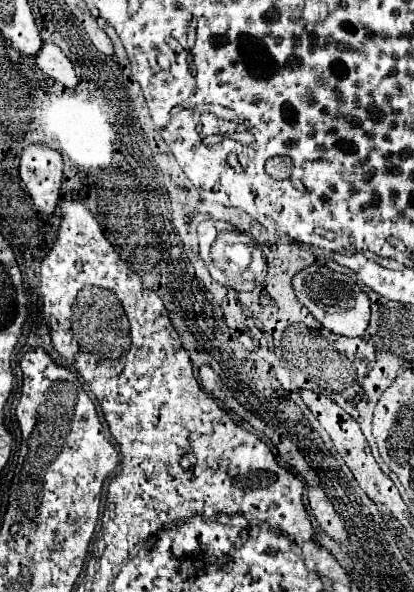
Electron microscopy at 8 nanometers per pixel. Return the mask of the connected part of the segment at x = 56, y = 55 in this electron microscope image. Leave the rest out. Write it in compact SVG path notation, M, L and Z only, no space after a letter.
M45 43L43 49L39 49L39 53L33 57L35 65L49 77L53 77L55 81L67 85L67 87L75 87L77 85L77 77L73 71L73 63L67 59L67 55L53 43Z

